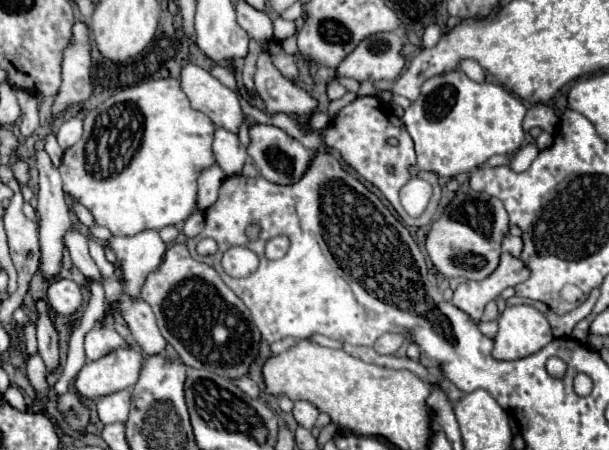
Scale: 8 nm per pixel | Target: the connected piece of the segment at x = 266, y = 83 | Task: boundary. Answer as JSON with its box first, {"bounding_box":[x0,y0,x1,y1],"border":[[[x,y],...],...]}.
{"bounding_box":[254,50,318,116],"border":[[[266,50],[258,58],[254,84],[256,84],[258,96],[266,104],[268,114],[294,112],[300,116],[310,116],[318,110],[318,102],[304,88],[300,88],[298,84],[292,84],[278,72],[278,68],[272,64],[272,58]]]}

